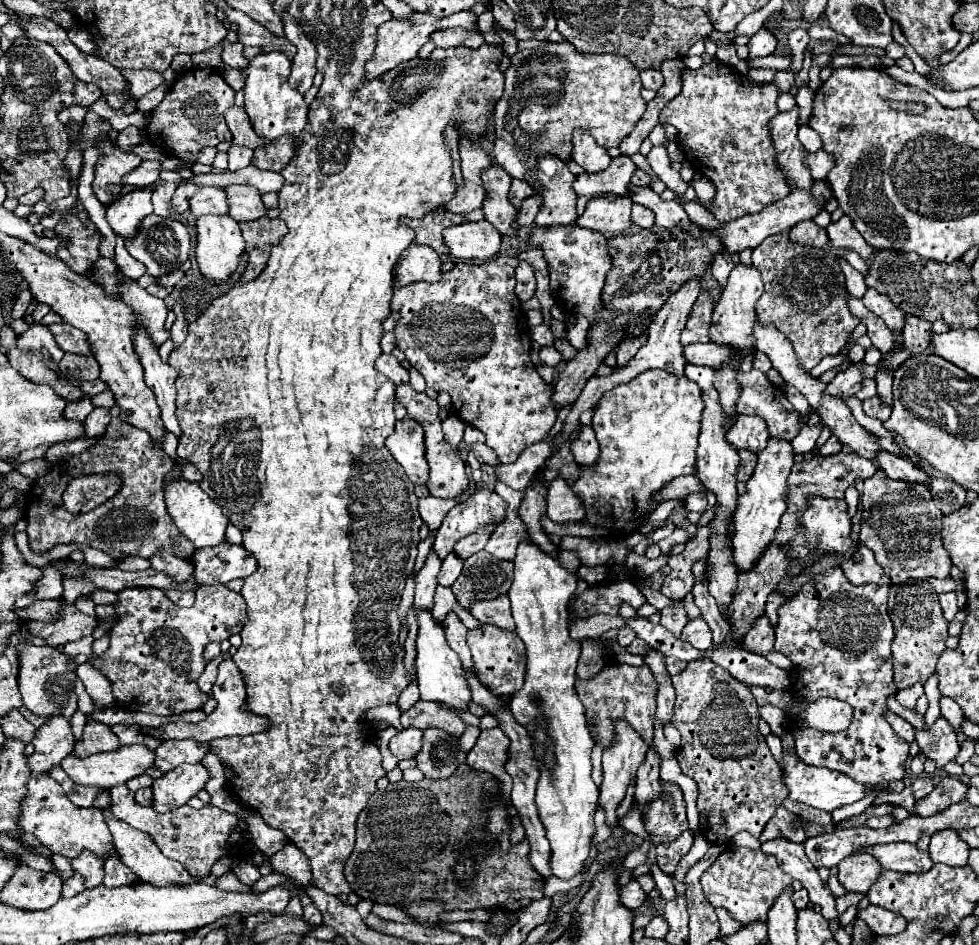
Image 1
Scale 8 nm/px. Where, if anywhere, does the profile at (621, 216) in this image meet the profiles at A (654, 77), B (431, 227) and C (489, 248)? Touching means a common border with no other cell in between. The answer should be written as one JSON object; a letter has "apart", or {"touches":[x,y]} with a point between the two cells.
{"A":"apart","B":"apart","C":"apart"}

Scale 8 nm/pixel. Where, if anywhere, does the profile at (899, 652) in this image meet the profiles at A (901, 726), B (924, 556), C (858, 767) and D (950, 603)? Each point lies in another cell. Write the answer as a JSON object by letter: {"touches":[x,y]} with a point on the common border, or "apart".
{"A":"apart","B":{"touches":[909,579]},"C":{"touches":[892,641]},"D":{"touches":[941,608]}}

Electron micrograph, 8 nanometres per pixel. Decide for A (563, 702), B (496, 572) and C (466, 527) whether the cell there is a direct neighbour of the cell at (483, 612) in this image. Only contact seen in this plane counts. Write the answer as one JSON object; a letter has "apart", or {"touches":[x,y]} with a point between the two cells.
{"A":{"touches":[511,612]},"B":{"touches":[486,599]},"C":"apart"}

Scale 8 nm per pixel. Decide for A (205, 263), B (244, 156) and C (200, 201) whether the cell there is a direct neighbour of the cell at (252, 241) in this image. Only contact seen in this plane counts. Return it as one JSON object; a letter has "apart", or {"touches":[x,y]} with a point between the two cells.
{"A":{"touches":[242,238]},"B":"apart","C":"apart"}

